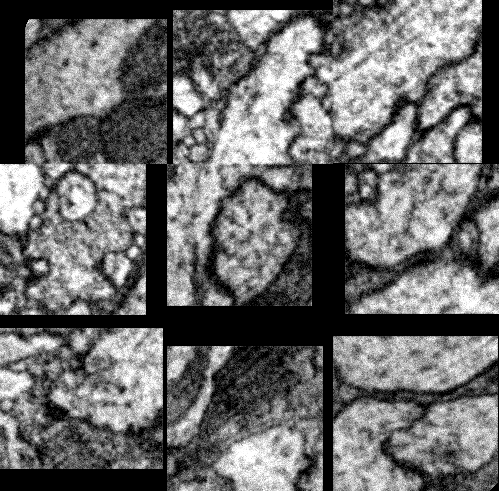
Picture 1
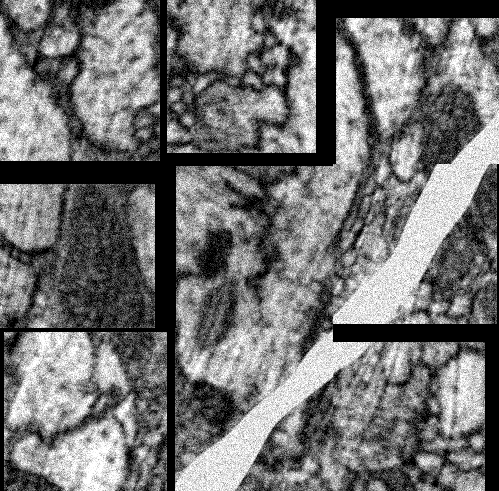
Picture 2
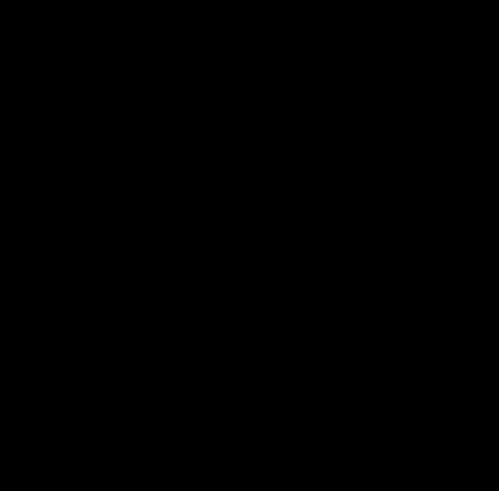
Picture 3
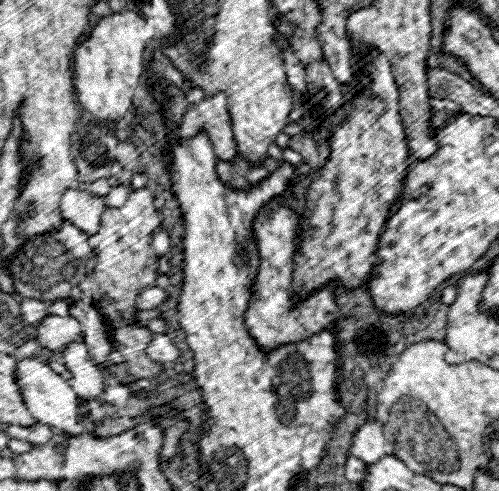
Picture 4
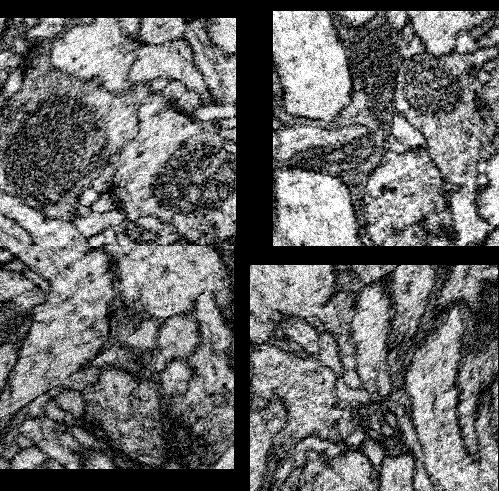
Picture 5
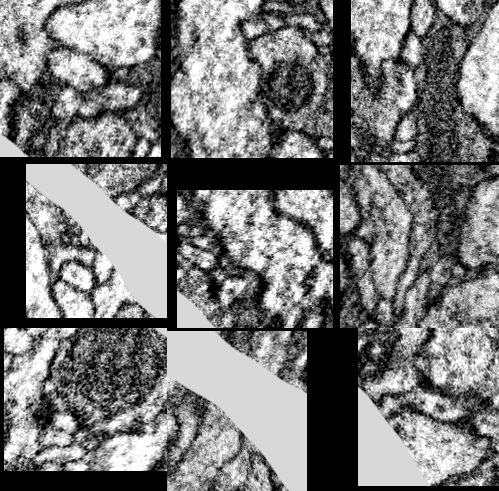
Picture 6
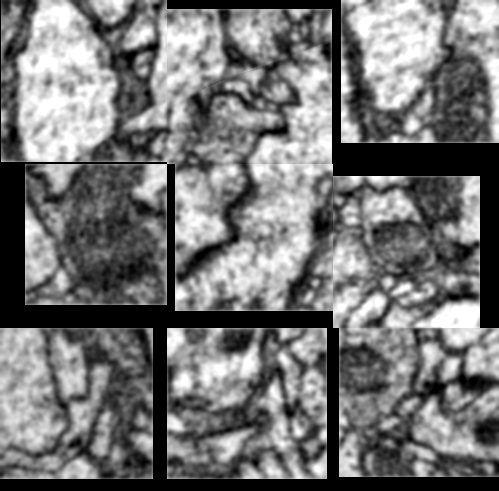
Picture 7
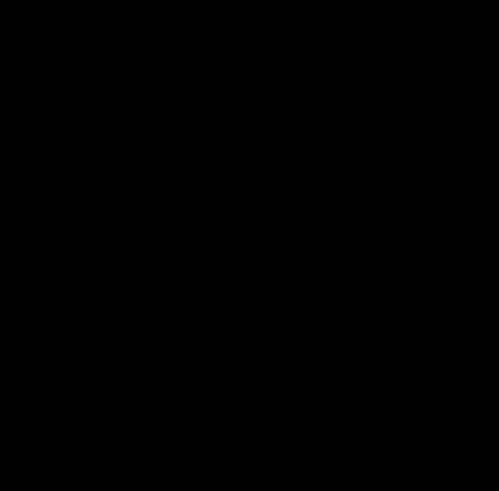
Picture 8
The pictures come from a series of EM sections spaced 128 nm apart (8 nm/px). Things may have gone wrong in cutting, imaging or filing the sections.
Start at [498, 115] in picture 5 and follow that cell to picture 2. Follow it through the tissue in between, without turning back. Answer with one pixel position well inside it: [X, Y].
[220, 115]

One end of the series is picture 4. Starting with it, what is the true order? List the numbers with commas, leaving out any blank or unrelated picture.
4, 1, 2, 7, 6, 5

